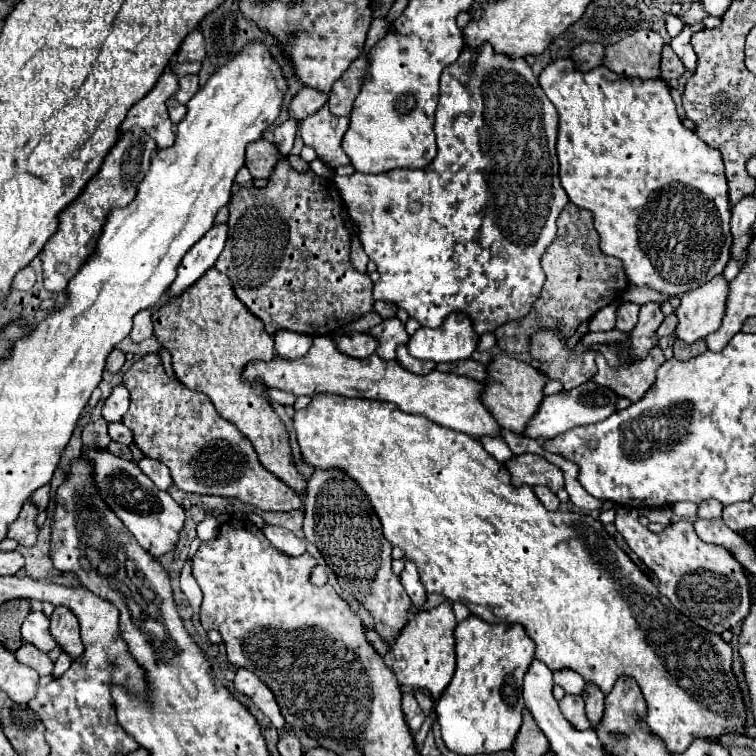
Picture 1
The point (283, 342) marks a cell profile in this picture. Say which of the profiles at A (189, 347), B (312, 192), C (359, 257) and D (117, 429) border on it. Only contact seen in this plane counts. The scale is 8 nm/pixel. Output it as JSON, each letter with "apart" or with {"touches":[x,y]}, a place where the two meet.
{"A":{"touches":[274,345]},"B":{"touches":[293,331]},"C":"apart","D":"apart"}

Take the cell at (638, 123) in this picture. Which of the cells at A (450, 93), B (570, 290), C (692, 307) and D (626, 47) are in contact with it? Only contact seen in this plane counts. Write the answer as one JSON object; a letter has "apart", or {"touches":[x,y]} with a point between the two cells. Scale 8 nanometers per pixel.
{"A":{"touches":[556,138]},"B":{"touches":[599,240]},"C":{"touches":[700,286]},"D":{"touches":[627,75]}}

